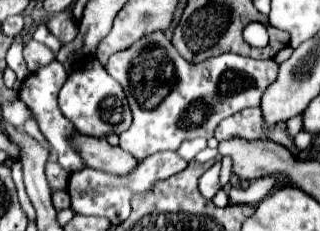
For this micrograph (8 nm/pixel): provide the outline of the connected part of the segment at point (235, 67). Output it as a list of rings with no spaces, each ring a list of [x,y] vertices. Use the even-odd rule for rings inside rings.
[[[155,31],[151,35],[141,37],[135,41],[131,47],[113,53],[107,63],[105,71],[121,83],[125,89],[125,95],[129,99],[129,107],[133,111],[133,123],[131,127],[119,135],[119,147],[133,153],[137,159],[145,159],[153,155],[155,151],[177,151],[179,145],[185,139],[195,139],[195,137],[213,137],[215,127],[225,119],[231,117],[233,113],[255,107],[261,103],[263,91],[277,79],[279,65],[273,59],[267,61],[257,61],[257,59],[245,59],[235,53],[221,53],[217,57],[211,57],[203,63],[189,63],[185,61],[177,49],[173,49],[171,41],[165,37],[163,31]]]

